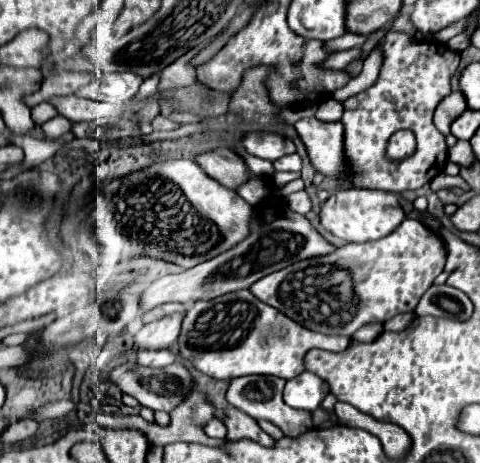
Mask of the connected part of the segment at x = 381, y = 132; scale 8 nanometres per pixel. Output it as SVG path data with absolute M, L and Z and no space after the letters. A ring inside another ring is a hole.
M387 32L379 42L383 48L383 66L379 80L365 92L347 98L345 114L341 118L345 126L345 154L353 164L355 186L381 188L389 192L415 190L431 182L447 164L445 136L435 128L433 114L437 104L451 94L451 78L459 66L459 52L449 50L445 44L435 42L411 42L411 36L399 32ZM409 128L417 138L417 152L401 162L389 162L385 158L385 146L391 134Z

